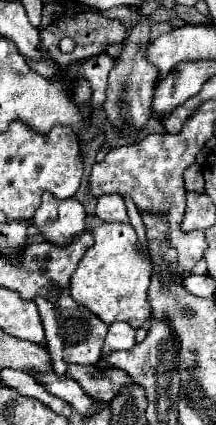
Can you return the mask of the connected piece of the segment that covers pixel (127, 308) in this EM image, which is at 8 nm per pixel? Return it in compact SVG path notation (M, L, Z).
M103 223L93 229L95 245L81 257L71 275L71 297L95 313L103 323L127 321L139 329L151 317L147 289L151 283L151 261L141 253L137 233L129 223Z

